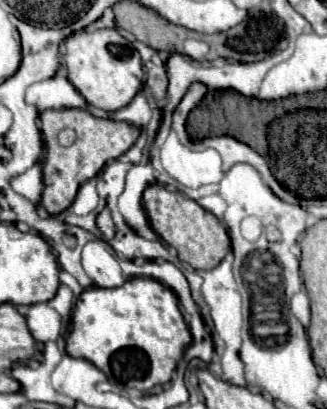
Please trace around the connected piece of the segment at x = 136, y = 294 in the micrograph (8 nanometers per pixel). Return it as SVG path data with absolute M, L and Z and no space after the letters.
M136 277L128 279L122 287L116 289L88 287L80 293L72 313L72 329L66 337L66 353L92 361L112 383L126 385L126 381L130 379L130 387L146 391L170 381L172 371L176 369L176 361L180 359L180 351L190 345L190 339L192 337L178 309L176 295L168 287L160 287L160 283L154 279Z

